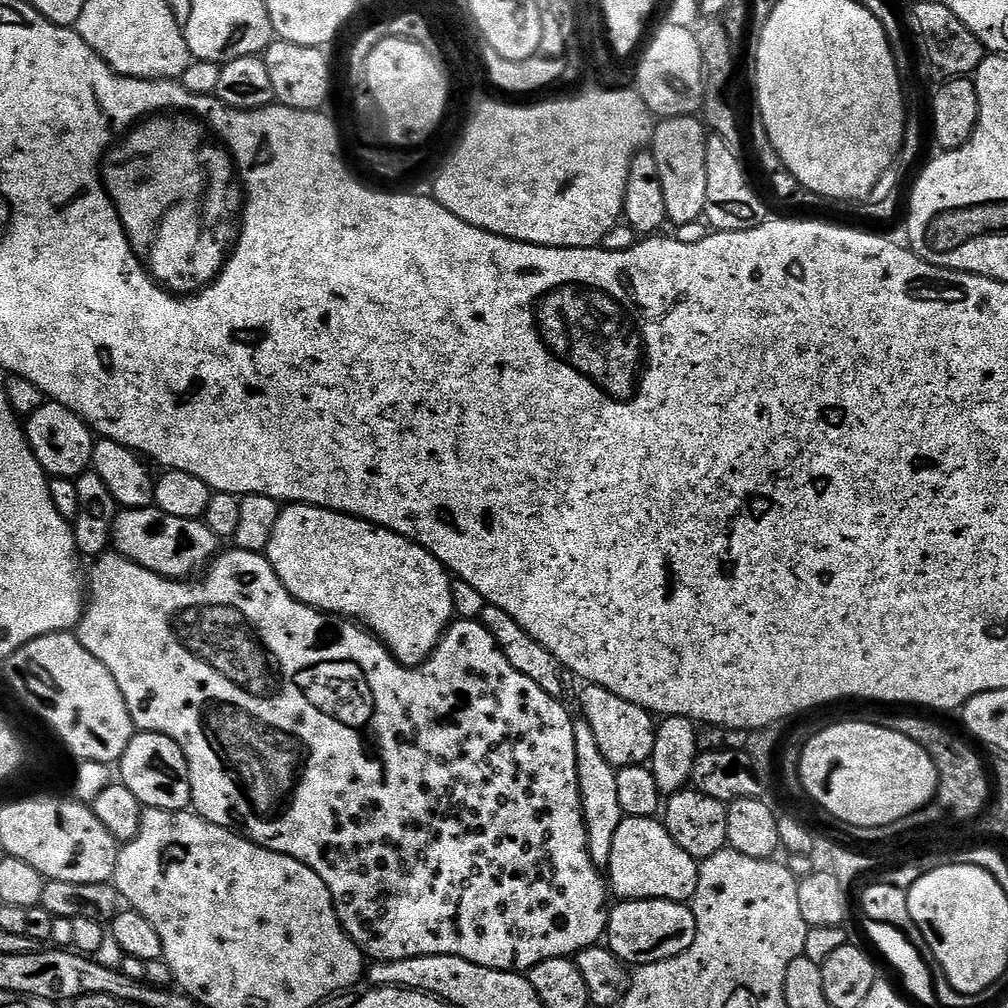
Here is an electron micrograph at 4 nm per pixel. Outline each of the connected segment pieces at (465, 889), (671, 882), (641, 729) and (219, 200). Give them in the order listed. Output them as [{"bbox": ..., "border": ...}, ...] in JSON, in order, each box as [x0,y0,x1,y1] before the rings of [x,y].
[{"bbox":[78,550,610,974],"border":[[[109,550],[109,551],[107,551],[107,552],[105,552],[105,553],[104,553],[104,555],[103,555],[103,556],[98,556],[98,557],[95,557],[95,560],[94,560],[94,563],[93,563],[93,564],[96,564],[96,565],[94,565],[94,566],[93,566],[93,568],[92,568],[92,576],[91,576],[91,572],[90,572],[90,579],[89,579],[89,580],[88,580],[88,581],[87,581],[87,584],[86,584],[86,607],[85,607],[85,610],[84,610],[84,615],[83,615],[83,616],[81,616],[81,617],[80,617],[80,622],[79,622],[79,625],[78,625],[78,635],[79,635],[79,637],[80,637],[80,641],[81,641],[81,642],[82,642],[82,646],[86,646],[86,650],[90,650],[90,654],[94,654],[94,658],[98,658],[98,662],[102,662],[102,666],[106,666],[106,670],[110,670],[110,674],[111,674],[111,676],[112,676],[112,677],[114,677],[114,682],[118,682],[118,690],[122,690],[122,698],[126,698],[126,710],[130,710],[130,718],[131,718],[131,719],[132,719],[132,723],[133,723],[133,725],[135,725],[135,727],[136,727],[136,728],[137,728],[137,729],[139,729],[139,731],[142,731],[142,732],[157,732],[157,733],[158,733],[158,734],[162,734],[162,735],[163,735],[163,736],[168,736],[168,737],[170,737],[170,738],[171,738],[171,739],[172,739],[172,740],[173,740],[173,741],[174,741],[174,742],[178,742],[178,746],[179,746],[179,747],[180,747],[180,749],[181,749],[181,750],[182,750],[182,754],[183,754],[183,755],[184,755],[184,757],[185,757],[185,758],[186,758],[186,762],[187,762],[187,763],[188,763],[188,769],[189,769],[189,770],[190,770],[190,786],[191,786],[191,787],[192,787],[192,803],[191,803],[191,807],[192,807],[192,808],[193,808],[193,809],[194,809],[194,811],[195,811],[195,813],[196,813],[196,815],[198,815],[198,816],[200,816],[200,817],[202,817],[202,818],[203,818],[203,820],[205,820],[205,821],[206,821],[206,822],[210,822],[210,823],[211,823],[211,824],[213,824],[213,825],[214,825],[214,826],[222,826],[222,827],[223,827],[223,828],[225,828],[225,829],[226,829],[226,830],[230,830],[230,831],[231,831],[231,832],[238,832],[238,833],[240,833],[240,835],[242,835],[242,836],[247,836],[247,837],[248,837],[248,839],[250,839],[250,840],[252,840],[252,841],[253,841],[253,842],[254,842],[254,843],[256,843],[256,844],[261,844],[261,845],[262,845],[262,847],[263,847],[263,848],[265,848],[265,849],[266,849],[266,850],[274,850],[274,851],[275,851],[275,852],[277,852],[277,853],[278,853],[278,854],[286,854],[286,855],[287,855],[287,856],[293,856],[293,858],[294,858],[294,859],[296,859],[296,860],[297,860],[297,861],[298,861],[298,862],[302,862],[302,863],[303,863],[303,864],[305,864],[305,865],[306,865],[306,866],[310,866],[310,870],[314,870],[314,874],[318,874],[318,878],[322,878],[322,882],[326,882],[326,890],[330,890],[330,894],[331,894],[331,895],[332,895],[332,901],[333,901],[333,902],[334,902],[334,906],[335,906],[335,907],[336,907],[336,913],[337,913],[337,914],[338,914],[338,918],[339,918],[339,919],[340,919],[340,924],[341,924],[341,925],[342,925],[342,927],[343,927],[343,928],[344,928],[344,932],[345,932],[345,934],[347,934],[347,935],[348,935],[348,937],[350,937],[350,938],[351,938],[351,940],[352,940],[352,941],[354,941],[354,943],[356,943],[356,944],[357,944],[357,945],[358,945],[358,946],[359,946],[359,948],[360,948],[360,951],[361,951],[361,952],[363,952],[363,953],[364,953],[364,955],[365,955],[365,957],[367,957],[367,959],[368,959],[368,960],[369,960],[369,961],[372,961],[372,962],[383,962],[383,963],[385,963],[385,964],[393,964],[393,963],[394,963],[394,962],[398,962],[398,961],[399,961],[399,960],[405,960],[405,959],[406,959],[406,958],[422,958],[422,957],[423,957],[423,956],[453,956],[453,957],[454,957],[454,958],[466,958],[466,962],[474,962],[474,963],[475,963],[475,964],[477,964],[477,965],[478,965],[478,966],[486,966],[486,967],[487,967],[487,968],[489,968],[489,969],[490,969],[490,970],[502,970],[502,971],[503,971],[503,972],[518,972],[518,973],[521,973],[521,974],[527,974],[527,973],[528,973],[528,972],[529,972],[529,971],[530,971],[530,970],[531,970],[531,968],[533,968],[533,967],[534,967],[534,966],[538,966],[538,962],[546,962],[546,961],[547,961],[547,960],[549,960],[549,959],[550,959],[550,958],[562,958],[562,957],[563,957],[563,956],[567,956],[567,957],[569,957],[569,958],[572,958],[572,957],[575,957],[575,955],[576,955],[576,953],[578,953],[578,952],[581,952],[581,951],[582,951],[582,949],[583,949],[583,948],[595,948],[595,947],[597,947],[597,945],[599,945],[599,944],[600,944],[600,943],[601,943],[601,941],[603,941],[603,940],[604,940],[604,939],[605,939],[605,936],[606,936],[606,933],[607,933],[607,931],[608,931],[608,914],[609,914],[609,911],[610,911],[610,903],[609,903],[609,904],[608,904],[608,900],[609,900],[609,901],[610,901],[610,892],[609,892],[609,889],[608,889],[608,888],[607,888],[607,887],[606,887],[606,880],[605,880],[605,877],[604,877],[604,876],[603,876],[603,875],[602,875],[602,872],[601,872],[601,869],[599,869],[599,868],[597,868],[597,866],[596,866],[596,863],[595,863],[595,862],[593,862],[593,860],[592,860],[592,859],[591,859],[591,858],[590,858],[590,854],[589,854],[589,853],[588,853],[588,835],[587,835],[587,834],[586,834],[586,828],[585,828],[585,826],[584,826],[584,811],[583,811],[583,810],[582,810],[582,808],[581,808],[581,802],[580,802],[580,791],[579,791],[579,790],[578,790],[578,770],[577,770],[577,769],[576,769],[576,759],[575,759],[575,758],[574,758],[574,716],[571,716],[571,714],[570,714],[570,713],[568,713],[568,712],[567,712],[567,710],[566,710],[566,709],[564,709],[564,707],[565,707],[565,705],[564,705],[564,704],[563,704],[563,703],[561,703],[561,701],[558,701],[558,700],[555,700],[555,699],[554,699],[554,698],[550,698],[550,694],[546,694],[546,690],[542,690],[542,689],[541,689],[541,688],[539,688],[539,687],[538,687],[538,686],[534,686],[534,682],[530,682],[530,678],[526,678],[526,674],[518,674],[518,670],[514,670],[514,666],[510,666],[510,662],[506,662],[506,658],[505,658],[505,657],[504,657],[504,655],[503,655],[503,654],[502,654],[502,650],[501,650],[501,649],[500,649],[500,648],[499,648],[499,647],[498,647],[498,646],[497,646],[497,645],[496,645],[496,643],[495,643],[495,642],[494,642],[494,638],[493,638],[493,637],[492,637],[492,636],[491,636],[491,635],[490,635],[490,634],[489,634],[489,632],[487,632],[487,631],[486,631],[486,630],[485,630],[485,629],[484,629],[484,626],[483,626],[483,624],[481,624],[481,623],[480,623],[480,621],[479,621],[479,620],[461,620],[461,619],[457,619],[457,620],[456,620],[456,621],[455,621],[455,622],[453,622],[453,623],[451,623],[451,624],[449,624],[449,626],[448,626],[448,630],[447,630],[447,632],[445,632],[445,633],[444,633],[444,635],[443,635],[443,636],[441,636],[441,637],[440,637],[440,644],[439,644],[439,646],[437,646],[437,648],[435,648],[435,650],[433,650],[433,652],[432,652],[432,655],[431,655],[431,656],[429,656],[429,657],[428,657],[428,659],[426,659],[426,660],[423,660],[423,662],[421,662],[421,664],[420,664],[420,665],[418,665],[418,667],[416,667],[416,668],[408,668],[408,667],[407,667],[407,666],[405,666],[405,665],[404,665],[404,664],[400,664],[400,663],[399,663],[399,662],[397,662],[397,661],[396,661],[396,659],[394,659],[394,657],[393,657],[393,656],[392,656],[392,653],[391,653],[391,652],[389,652],[389,650],[388,650],[388,648],[387,648],[387,646],[386,646],[386,645],[385,645],[385,644],[384,644],[384,643],[382,643],[382,641],[380,641],[380,640],[379,640],[379,638],[378,638],[378,637],[376,637],[376,636],[373,636],[373,635],[372,635],[372,633],[371,633],[371,632],[369,632],[369,631],[367,631],[367,630],[365,630],[365,629],[363,629],[363,628],[361,628],[361,627],[360,627],[360,625],[359,625],[359,624],[357,624],[357,623],[355,623],[355,622],[353,622],[353,621],[351,621],[351,620],[346,620],[346,619],[344,619],[344,617],[343,617],[343,616],[330,616],[330,615],[328,615],[328,613],[326,613],[326,612],[319,612],[319,610],[318,610],[318,609],[316,609],[316,608],[311,608],[311,607],[310,607],[310,606],[306,606],[306,605],[305,605],[305,604],[303,604],[303,603],[302,603],[302,602],[298,602],[298,601],[297,601],[297,600],[295,600],[295,598],[293,598],[293,596],[292,596],[292,595],[291,595],[291,594],[290,594],[290,590],[286,590],[286,586],[282,586],[282,582],[281,582],[281,581],[280,581],[280,579],[279,579],[279,578],[278,578],[278,574],[274,574],[274,566],[270,566],[270,562],[269,562],[269,561],[268,561],[268,557],[267,557],[267,555],[264,555],[264,554],[261,554],[261,553],[259,553],[259,552],[241,552],[241,551],[239,551],[239,550],[231,550],[231,551],[232,551],[232,552],[227,552],[227,550],[224,550],[224,551],[221,551],[221,552],[220,552],[220,553],[219,553],[219,555],[217,555],[217,557],[216,557],[216,559],[215,559],[215,560],[213,560],[213,561],[212,561],[212,563],[211,563],[211,564],[209,564],[209,565],[208,565],[208,567],[207,567],[207,569],[206,569],[206,571],[205,571],[205,572],[204,572],[204,573],[203,573],[203,575],[201,575],[201,576],[200,576],[200,577],[199,577],[199,578],[189,578],[189,579],[186,579],[186,580],[168,580],[168,579],[167,579],[167,578],[165,578],[165,577],[164,577],[164,576],[159,576],[159,575],[158,575],[158,574],[154,574],[154,573],[153,573],[153,572],[151,572],[151,571],[150,571],[150,570],[146,570],[146,569],[145,569],[145,568],[143,568],[143,567],[142,567],[142,566],[138,566],[138,565],[137,565],[137,564],[135,564],[135,563],[134,563],[134,562],[130,562],[130,561],[129,561],[129,560],[127,560],[127,559],[126,559],[126,557],[125,557],[125,556],[122,556],[122,555],[120,555],[120,553],[119,553],[119,552],[117,552],[117,551],[115,551],[115,550]]]},{"bbox":[606,816,700,901],"border":[[[629,816],[614,830],[614,846],[610,846],[610,862],[606,880],[617,901],[625,900],[679,900],[691,901],[698,886],[700,864],[664,829],[659,819],[647,816]]]},{"bbox":[579,684,658,770],"border":[[[584,684],[581,689],[579,715],[594,732],[602,758],[606,758],[606,762],[610,762],[617,770],[639,764],[647,765],[653,759],[652,751],[658,748],[657,721],[653,713],[647,712],[642,706],[634,706],[634,702],[626,702],[626,698],[618,698],[618,694],[610,694],[610,690],[597,684]]]},{"bbox":[102,114,242,294],"border":[[[161,114],[137,124],[105,155],[102,161],[102,179],[107,190],[110,190],[110,197],[116,196],[116,190],[138,190],[138,184],[146,184],[148,188],[148,228],[152,232],[152,238],[156,240],[154,260],[148,260],[148,264],[152,264],[152,279],[160,285],[161,289],[172,294],[195,294],[200,289],[207,288],[224,269],[224,262],[228,259],[238,236],[238,217],[242,212],[242,188],[238,183],[238,172],[227,147],[219,143],[211,144],[207,135],[209,136],[209,133],[205,125],[195,118],[189,118],[184,114],[176,114],[169,118]]]}]

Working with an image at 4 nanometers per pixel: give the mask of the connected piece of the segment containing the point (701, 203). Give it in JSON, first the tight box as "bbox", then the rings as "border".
{"bbox":[650,116,709,225],"border":[[[669,116],[655,125],[650,141],[654,162],[658,162],[658,178],[662,182],[662,195],[666,201],[666,214],[673,225],[701,219],[706,206],[706,142],[709,133],[696,116]]]}

